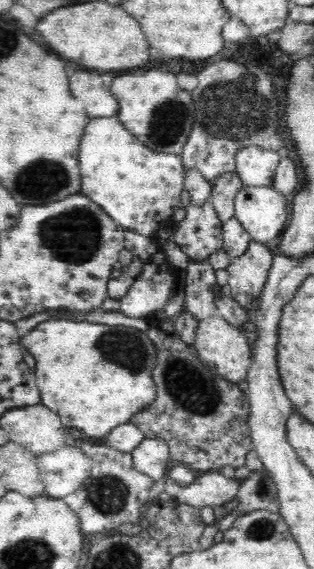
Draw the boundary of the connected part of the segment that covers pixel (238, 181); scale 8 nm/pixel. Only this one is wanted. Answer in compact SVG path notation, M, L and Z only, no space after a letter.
M222 172L212 181L210 201L220 221L225 222L235 215L234 197L242 188L243 181L237 172Z

